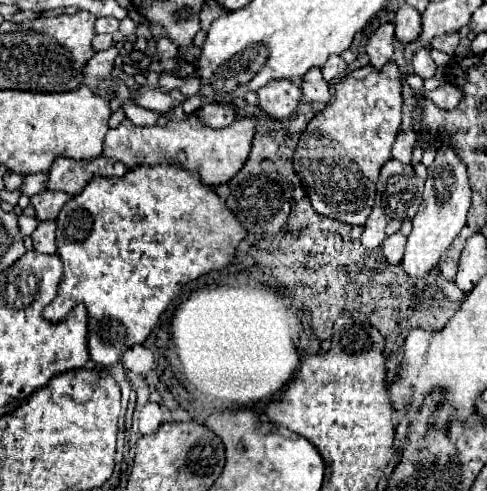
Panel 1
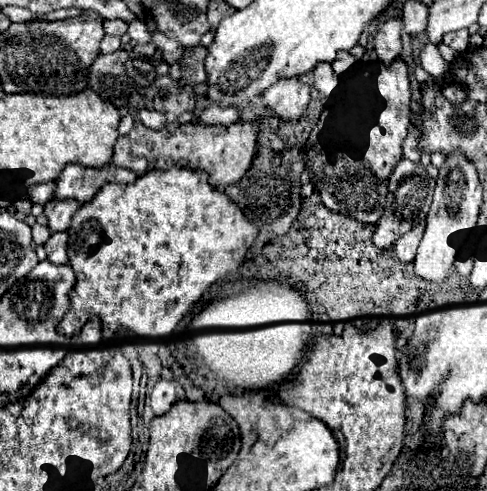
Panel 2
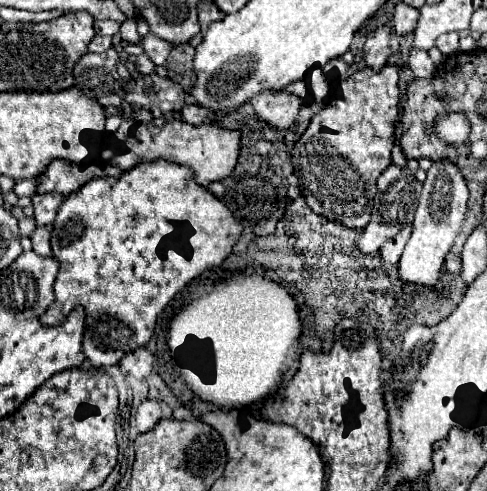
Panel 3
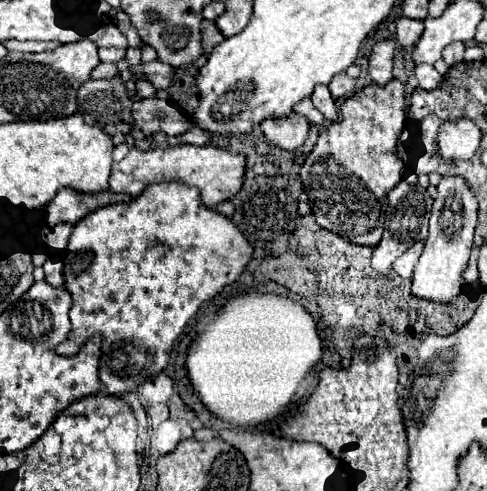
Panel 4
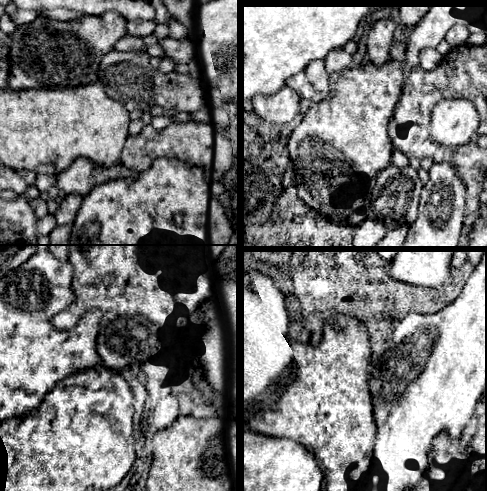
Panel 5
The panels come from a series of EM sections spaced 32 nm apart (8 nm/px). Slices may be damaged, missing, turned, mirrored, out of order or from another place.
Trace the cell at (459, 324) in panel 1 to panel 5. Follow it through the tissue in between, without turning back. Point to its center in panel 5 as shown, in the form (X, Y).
(440, 366)

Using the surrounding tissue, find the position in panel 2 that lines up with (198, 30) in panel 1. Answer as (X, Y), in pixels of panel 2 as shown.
(207, 29)

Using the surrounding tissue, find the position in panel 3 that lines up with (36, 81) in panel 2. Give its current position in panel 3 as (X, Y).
(26, 79)

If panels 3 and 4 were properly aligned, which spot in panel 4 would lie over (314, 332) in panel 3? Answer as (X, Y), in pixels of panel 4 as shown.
(331, 349)

